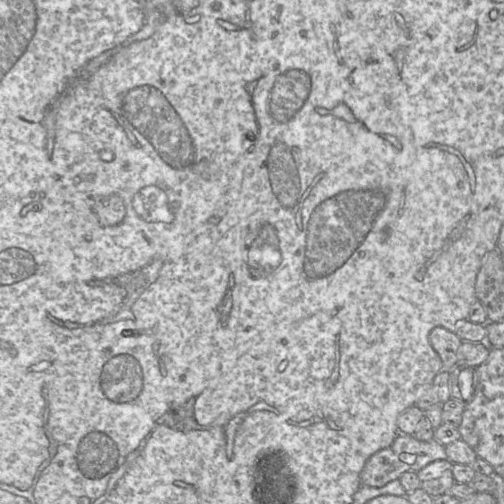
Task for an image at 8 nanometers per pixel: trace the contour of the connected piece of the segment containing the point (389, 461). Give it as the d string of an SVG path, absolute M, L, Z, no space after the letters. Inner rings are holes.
M398 433L391 445L365 462L360 473L361 486L382 487L404 472L418 472L431 462L446 458L445 446L437 440L420 441L411 434Z

